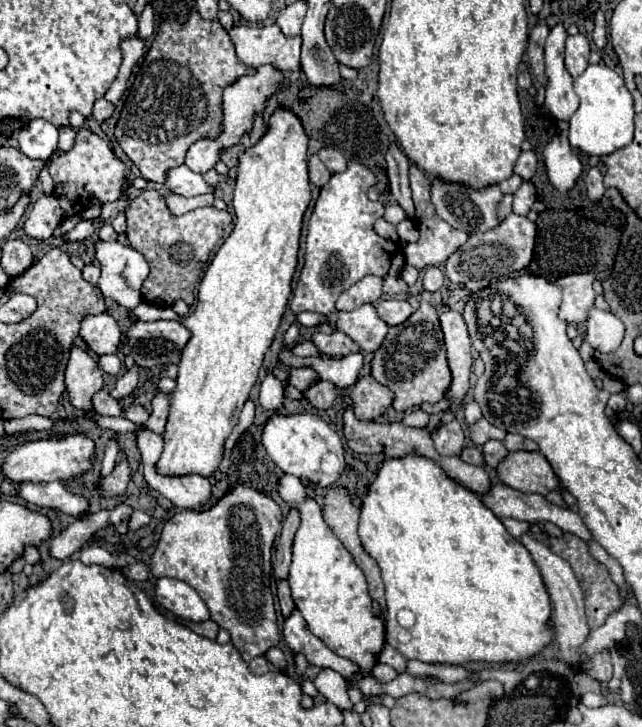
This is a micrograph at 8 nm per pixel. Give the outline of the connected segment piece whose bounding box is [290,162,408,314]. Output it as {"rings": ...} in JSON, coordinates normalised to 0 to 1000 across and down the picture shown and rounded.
{"rings":[[[545,223],[539,237],[520,239],[498,261],[480,308],[474,366],[452,413],[455,429],[514,432],[523,426],[520,418],[526,407],[573,377],[592,380],[598,385],[598,402],[604,407],[636,399],[623,382],[623,371],[629,366],[626,341],[583,319],[583,305],[598,294],[598,283],[592,278],[576,278],[570,270],[583,250],[586,242],[579,234],[558,223]]]}

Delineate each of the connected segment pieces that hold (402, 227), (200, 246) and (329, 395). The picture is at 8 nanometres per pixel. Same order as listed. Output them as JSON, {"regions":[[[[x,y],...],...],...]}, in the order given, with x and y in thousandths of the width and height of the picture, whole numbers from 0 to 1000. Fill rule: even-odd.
{"regions":[[[[626,303],[623,308],[617,308],[617,322],[632,333],[651,330],[651,316],[648,316],[648,308],[642,303]]],[[[224,261],[199,283],[196,300],[199,300],[196,325],[202,338],[215,344],[234,363],[234,377],[221,391],[224,415],[240,421],[268,421],[274,413],[287,413],[293,421],[299,421],[305,413],[305,393],[312,391],[327,358],[327,347],[346,327],[352,311],[358,311],[361,297],[352,289],[336,289],[330,283],[305,286],[283,297],[271,297],[268,292],[262,292],[255,270],[246,261]]],[[[498,523],[492,525],[489,531],[483,531],[477,539],[474,539],[477,550],[495,561],[495,564],[511,564],[520,558],[520,553],[526,550],[530,545],[530,534],[511,523]]]]}

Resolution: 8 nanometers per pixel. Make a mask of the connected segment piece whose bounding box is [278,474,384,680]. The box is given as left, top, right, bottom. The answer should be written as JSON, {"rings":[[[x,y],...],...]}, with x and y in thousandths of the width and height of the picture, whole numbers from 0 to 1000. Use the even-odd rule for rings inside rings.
{"rings":[[[442,652],[436,657],[433,677],[452,696],[467,699],[470,713],[470,721],[458,737],[455,779],[449,792],[461,836],[470,842],[480,867],[495,875],[517,897],[561,913],[561,930],[545,933],[561,935],[567,930],[567,919],[573,919],[573,924],[583,919],[589,911],[589,897],[598,889],[598,856],[592,850],[589,834],[573,817],[567,787],[511,726],[492,688],[480,688],[470,663],[461,655]]]}

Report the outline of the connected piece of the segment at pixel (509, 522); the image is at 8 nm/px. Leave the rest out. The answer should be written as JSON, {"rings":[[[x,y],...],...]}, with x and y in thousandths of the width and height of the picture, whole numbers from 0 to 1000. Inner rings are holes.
{"rings":[[[785,713],[782,715],[788,729],[801,737],[801,740],[810,740],[816,732],[822,732],[822,718],[813,718],[813,715],[801,715],[801,713]]]}

